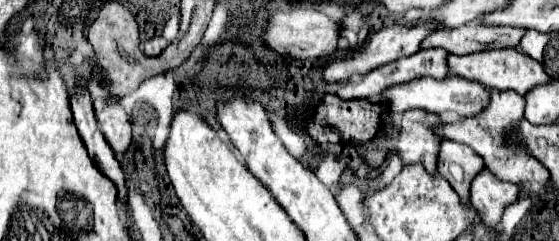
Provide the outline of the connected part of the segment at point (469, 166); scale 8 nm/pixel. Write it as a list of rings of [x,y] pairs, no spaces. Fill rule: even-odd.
[[[443,140],[437,154],[437,172],[447,178],[453,190],[467,200],[469,198],[469,186],[471,180],[485,168],[483,158],[475,154],[469,146],[463,146],[459,142]]]

